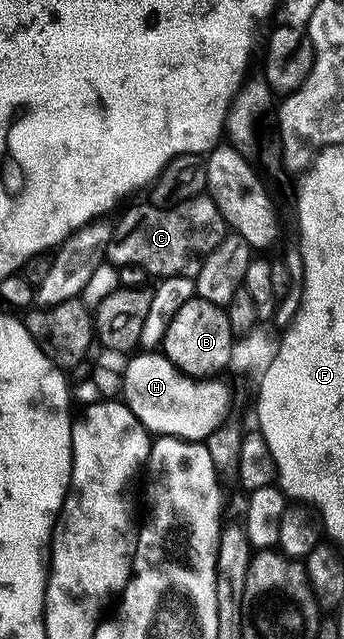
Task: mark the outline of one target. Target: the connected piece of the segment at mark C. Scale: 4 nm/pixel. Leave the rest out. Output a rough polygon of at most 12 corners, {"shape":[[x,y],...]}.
{"shape":[[209,195],[134,205],[105,260],[197,278],[228,226]]}

